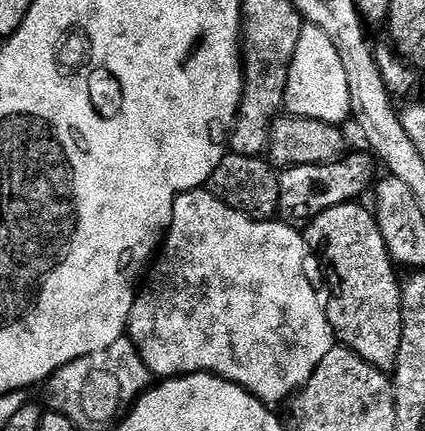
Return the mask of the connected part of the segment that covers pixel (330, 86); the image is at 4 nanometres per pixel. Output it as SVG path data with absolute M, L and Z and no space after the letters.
M305 23L302 34L298 38L298 50L294 50L294 58L290 66L290 74L286 82L286 94L284 95L284 108L289 116L301 116L302 118L310 118L318 122L326 122L327 124L343 125L343 120L346 121L351 117L352 107L350 106L350 85L346 83L346 70L342 66L342 58L338 58L338 50L334 50L334 42L330 42L330 38L326 38L326 34L322 34L322 30L318 30L318 26L310 23Z

